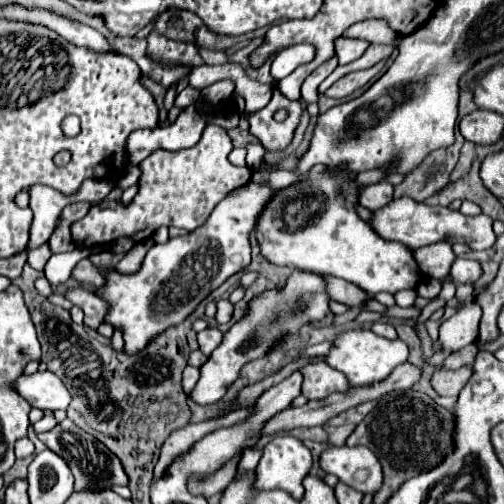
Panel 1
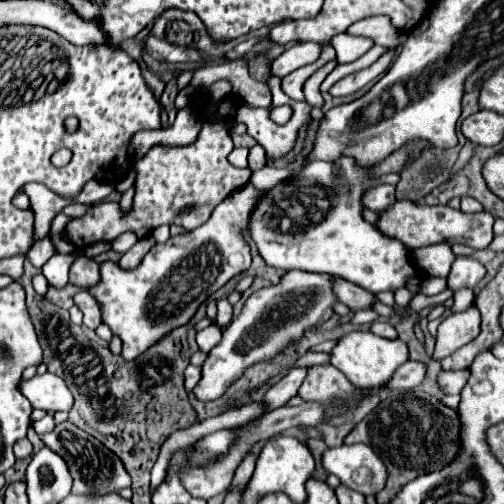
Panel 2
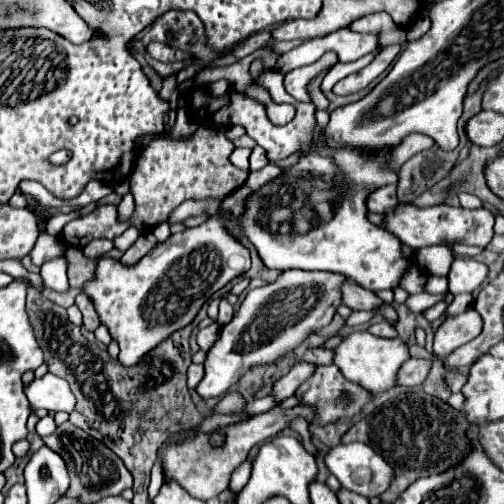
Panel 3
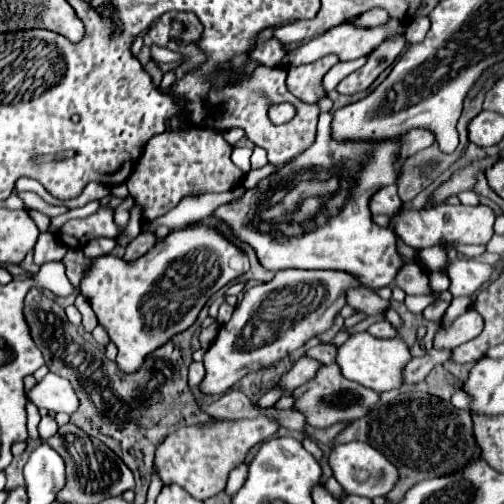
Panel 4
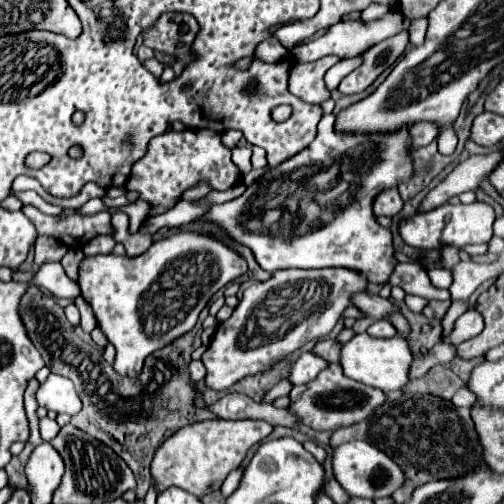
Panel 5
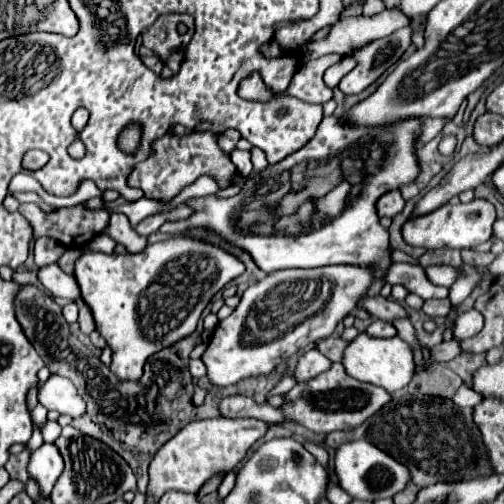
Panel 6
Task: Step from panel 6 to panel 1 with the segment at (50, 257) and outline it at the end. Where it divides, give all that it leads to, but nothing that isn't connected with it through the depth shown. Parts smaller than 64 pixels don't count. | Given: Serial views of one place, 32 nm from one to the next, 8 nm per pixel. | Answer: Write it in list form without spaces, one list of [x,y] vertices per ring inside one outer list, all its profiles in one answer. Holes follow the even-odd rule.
[[[44,244],[44,246],[28,252],[28,264],[30,264],[34,270],[44,272],[44,266],[46,266],[46,262],[48,262],[50,256],[52,256],[52,252],[50,252],[48,244]]]

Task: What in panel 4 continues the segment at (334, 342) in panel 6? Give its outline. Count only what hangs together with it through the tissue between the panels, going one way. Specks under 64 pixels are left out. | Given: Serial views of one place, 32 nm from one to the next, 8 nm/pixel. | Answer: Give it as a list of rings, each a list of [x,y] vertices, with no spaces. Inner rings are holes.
[[[322,342],[322,344],[306,350],[306,356],[318,360],[320,364],[332,364],[336,360],[336,346]]]

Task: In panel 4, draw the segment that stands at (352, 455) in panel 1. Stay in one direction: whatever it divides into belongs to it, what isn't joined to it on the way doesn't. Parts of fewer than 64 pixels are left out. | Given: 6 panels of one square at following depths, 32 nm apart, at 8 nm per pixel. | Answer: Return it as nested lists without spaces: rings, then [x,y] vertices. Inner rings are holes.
[[[350,442],[350,444],[334,446],[328,456],[328,464],[334,472],[334,478],[342,484],[342,488],[348,494],[376,498],[376,496],[384,496],[386,492],[390,492],[392,486],[396,484],[396,468],[384,456],[380,456],[380,452],[376,452],[372,446],[364,442]]]

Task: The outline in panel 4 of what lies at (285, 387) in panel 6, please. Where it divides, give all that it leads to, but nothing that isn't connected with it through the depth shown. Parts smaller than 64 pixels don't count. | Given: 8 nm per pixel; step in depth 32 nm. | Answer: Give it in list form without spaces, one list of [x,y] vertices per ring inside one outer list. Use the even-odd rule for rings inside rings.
[[[275,386],[268,393],[263,395],[256,402],[256,405],[262,408],[273,407],[283,394],[284,392],[282,392],[282,389],[279,386]]]

